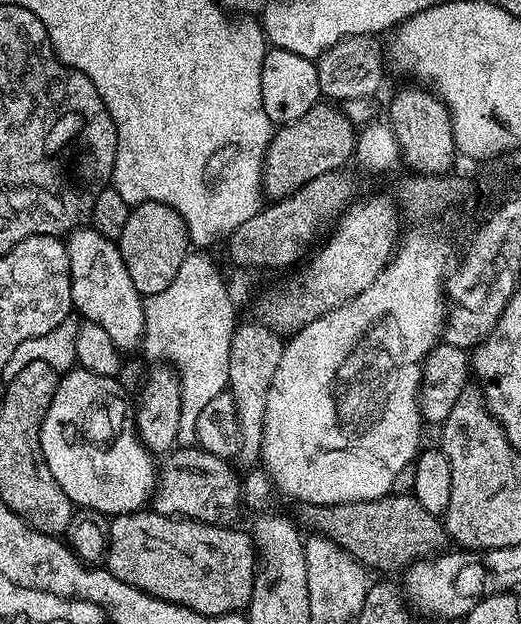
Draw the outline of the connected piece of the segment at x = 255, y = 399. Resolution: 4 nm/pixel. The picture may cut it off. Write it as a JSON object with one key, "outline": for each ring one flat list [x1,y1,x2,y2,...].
{"outline":[[264,323,241,324,233,329,231,338,231,358,229,359,229,387,237,411,238,433,241,436,239,460,245,466,254,465,261,454,263,438,263,414,267,408,267,390,271,390,271,378,275,378,275,366,279,358,283,340,278,333]]}

